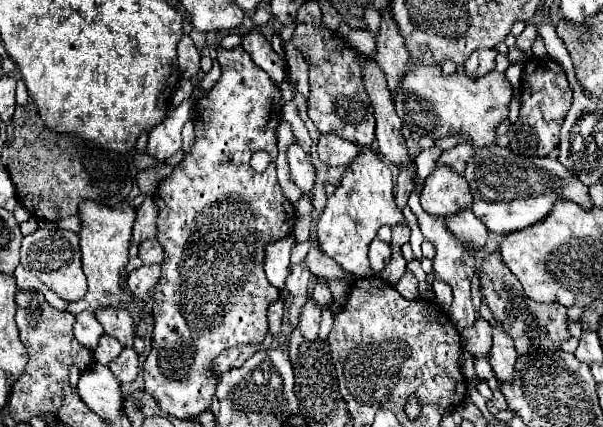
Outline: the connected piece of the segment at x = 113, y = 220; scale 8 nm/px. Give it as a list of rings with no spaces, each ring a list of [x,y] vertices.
[[[83,201],[79,205],[81,217],[81,253],[83,253],[83,271],[89,279],[89,291],[85,299],[69,303],[67,311],[77,315],[81,311],[97,311],[101,307],[121,307],[121,309],[137,309],[137,303],[131,293],[123,291],[121,287],[121,273],[129,263],[129,245],[133,239],[133,221],[135,209],[131,205],[115,205],[103,207],[95,201]]]

